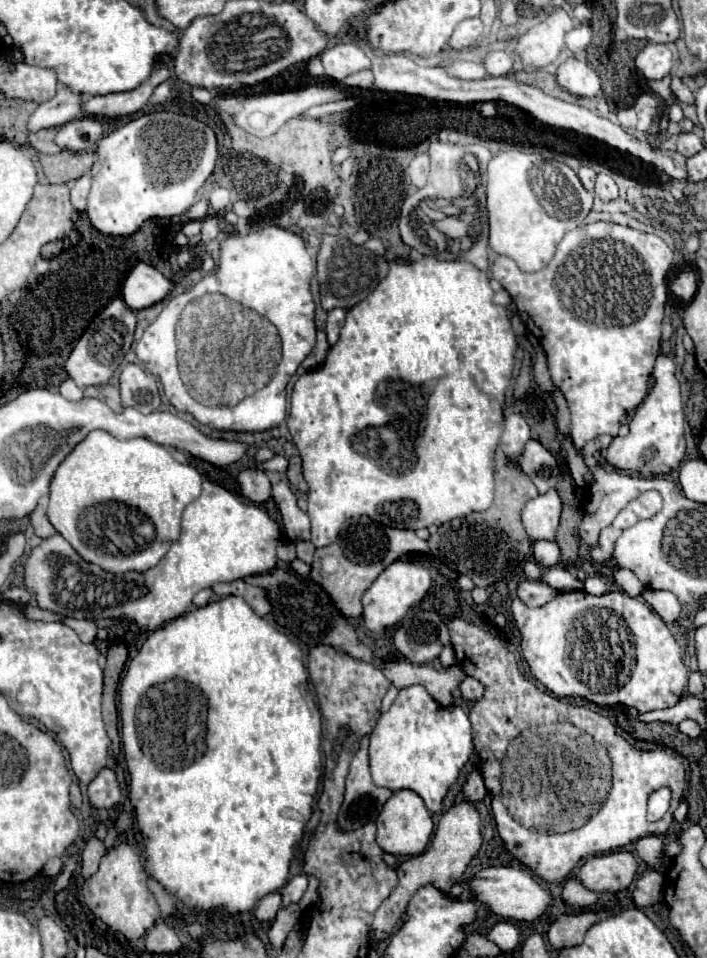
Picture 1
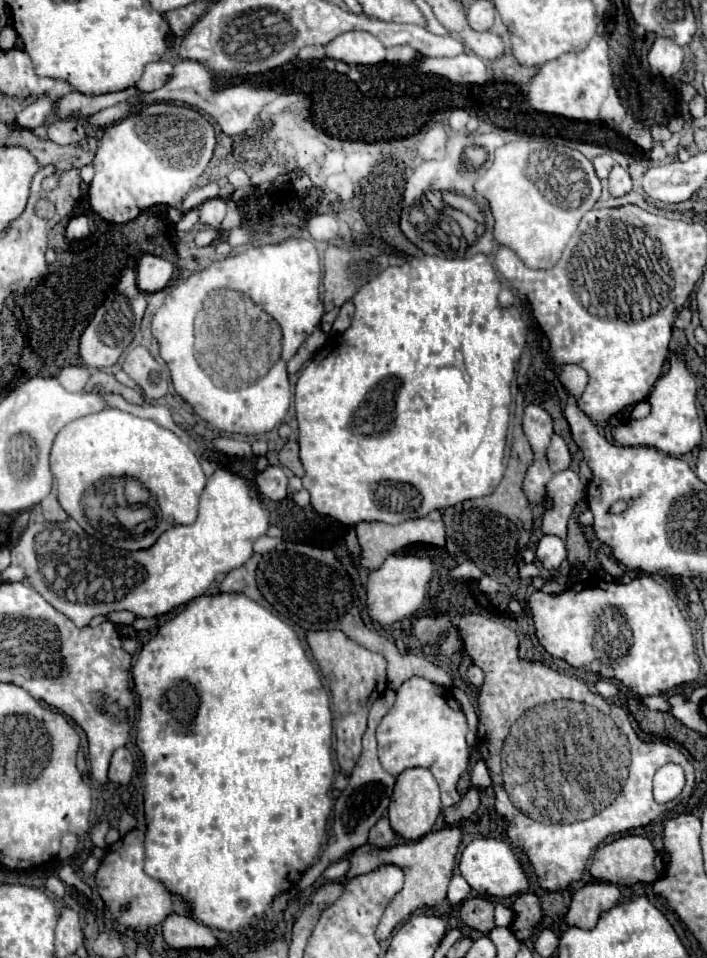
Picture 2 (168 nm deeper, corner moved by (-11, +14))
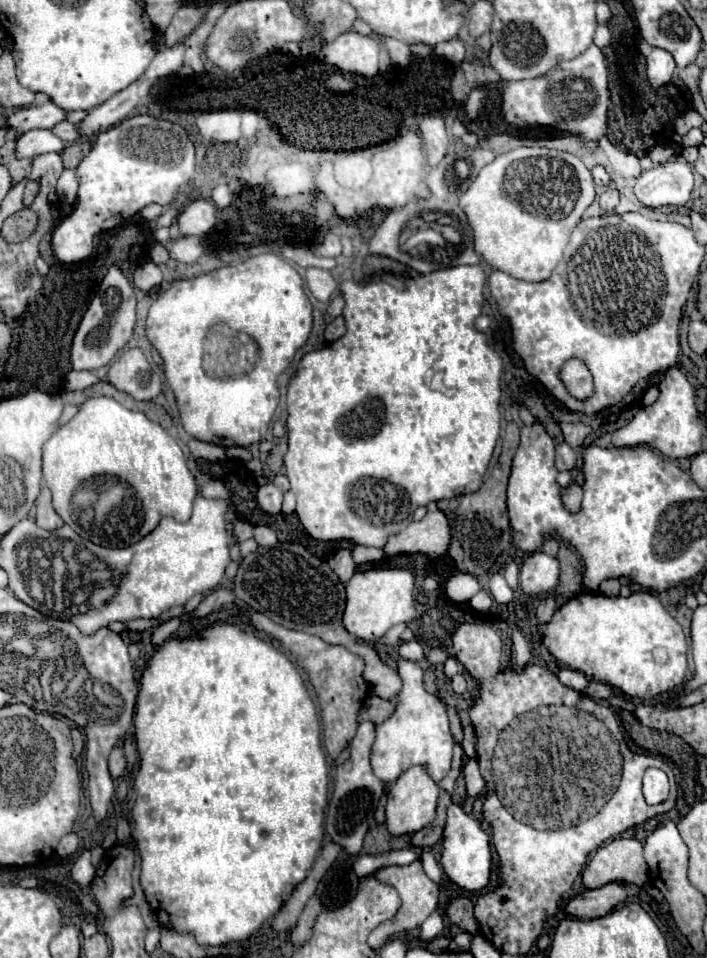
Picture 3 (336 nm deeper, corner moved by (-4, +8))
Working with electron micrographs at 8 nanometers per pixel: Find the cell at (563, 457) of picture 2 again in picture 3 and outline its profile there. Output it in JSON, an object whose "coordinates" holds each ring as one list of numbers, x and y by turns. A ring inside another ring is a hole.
{"coordinates":[[559,444,557,446,557,470,573,470,575,464,577,464,577,454,567,444]]}

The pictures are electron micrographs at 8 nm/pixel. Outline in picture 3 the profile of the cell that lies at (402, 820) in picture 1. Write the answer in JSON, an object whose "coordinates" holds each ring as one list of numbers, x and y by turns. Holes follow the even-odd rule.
{"coordinates":[[411,766,407,772,403,772,397,782,393,782,389,786,389,796,387,796,387,828,393,836,401,836,401,834,413,834,421,828,425,828,427,824,433,822,435,818,435,808,437,808,437,800,439,800,439,784,427,774,425,766]]}

